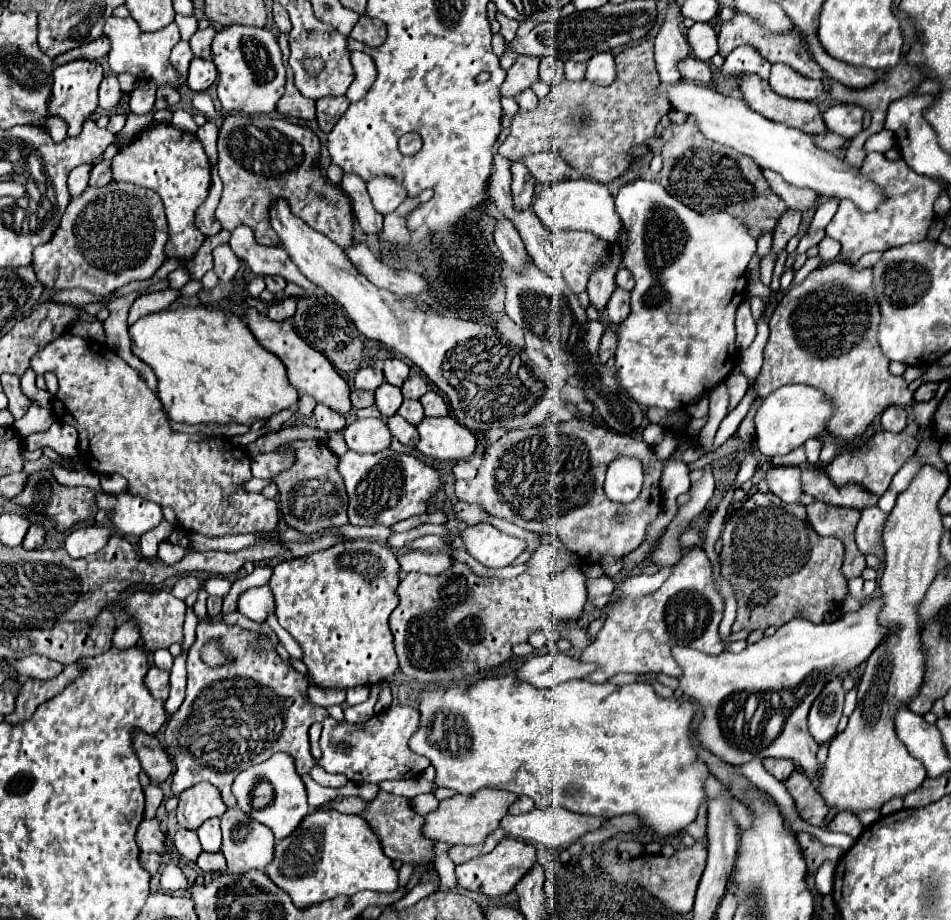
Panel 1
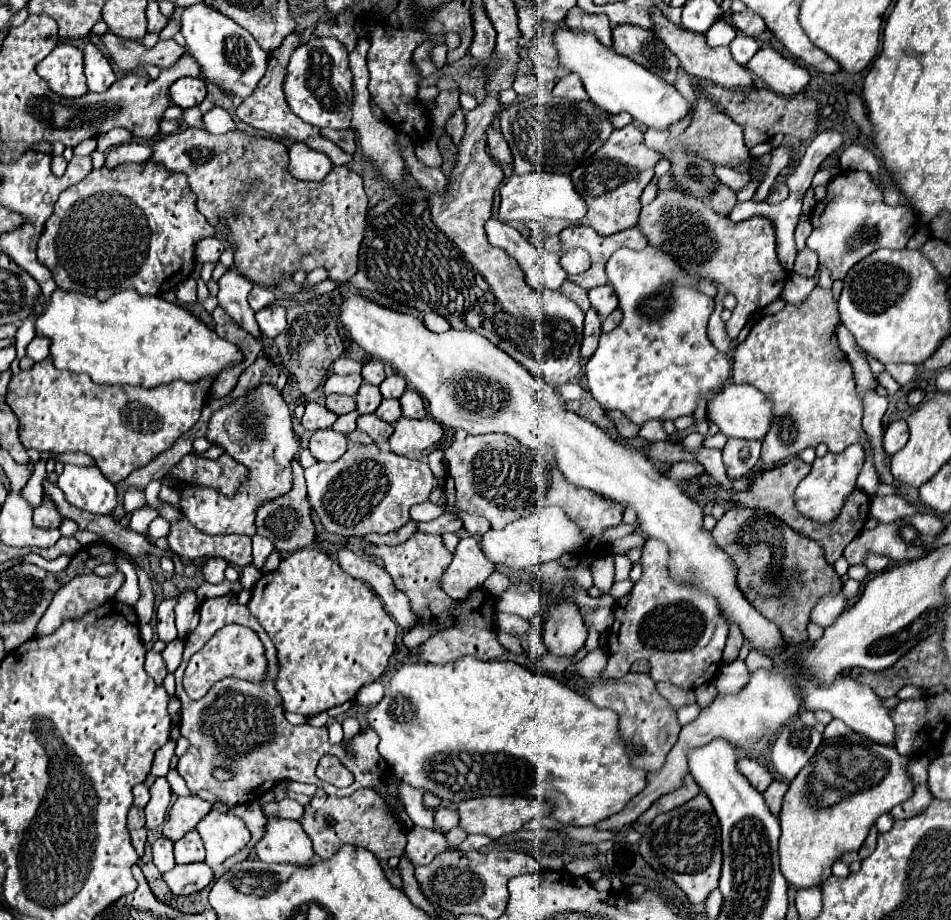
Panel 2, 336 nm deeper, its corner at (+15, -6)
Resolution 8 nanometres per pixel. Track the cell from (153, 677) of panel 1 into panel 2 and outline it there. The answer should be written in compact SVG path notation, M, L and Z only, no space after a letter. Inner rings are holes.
M154 651L146 653L146 673L156 681L156 685L162 685L168 669L160 653L154 653Z

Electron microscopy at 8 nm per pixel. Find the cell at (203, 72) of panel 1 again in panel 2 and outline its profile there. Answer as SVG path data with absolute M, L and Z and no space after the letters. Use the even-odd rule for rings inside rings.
M182 77L170 85L170 97L178 107L194 107L206 97L206 83L200 77Z

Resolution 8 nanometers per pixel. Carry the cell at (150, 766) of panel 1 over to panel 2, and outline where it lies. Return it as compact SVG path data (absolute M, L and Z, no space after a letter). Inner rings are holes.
M156 777L156 781L150 787L150 801L146 805L146 829L154 829L162 825L166 809L170 803L170 787L164 777Z

